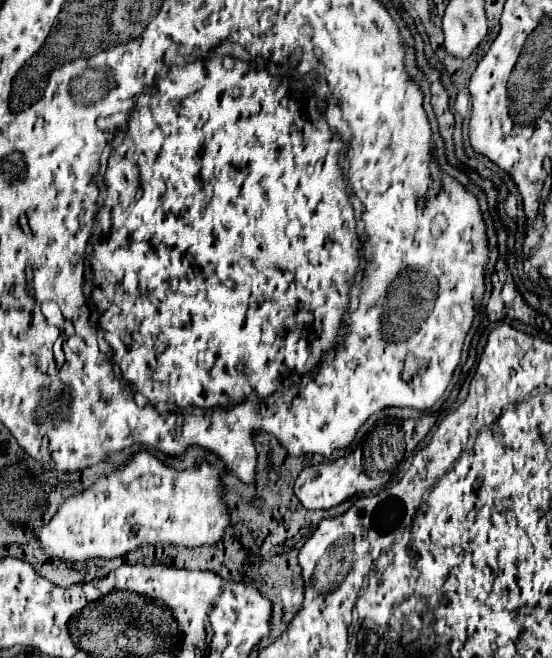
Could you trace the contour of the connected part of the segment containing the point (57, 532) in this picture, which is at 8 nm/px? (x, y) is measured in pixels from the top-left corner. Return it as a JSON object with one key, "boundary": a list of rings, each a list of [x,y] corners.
{"boundary":[[[137,453],[125,467],[117,469],[111,475],[99,477],[93,487],[67,499],[51,517],[51,521],[45,527],[41,527],[39,539],[45,553],[61,561],[87,561],[93,557],[113,559],[133,551],[139,545],[211,545],[217,543],[229,529],[229,513],[227,505],[221,499],[221,491],[221,479],[217,471],[213,471],[211,467],[193,467],[177,471],[151,453]]]}

